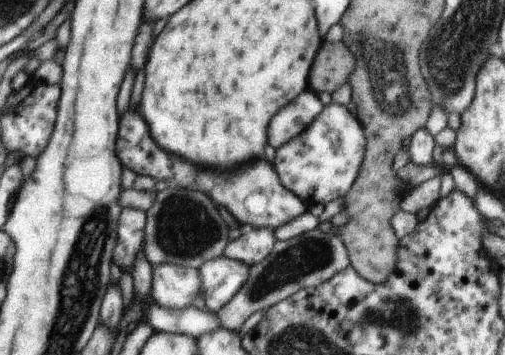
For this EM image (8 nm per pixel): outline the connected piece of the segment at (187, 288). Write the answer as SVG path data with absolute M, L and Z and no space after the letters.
M160 263L153 266L152 298L166 309L188 309L191 301L202 293L199 271L179 264Z

